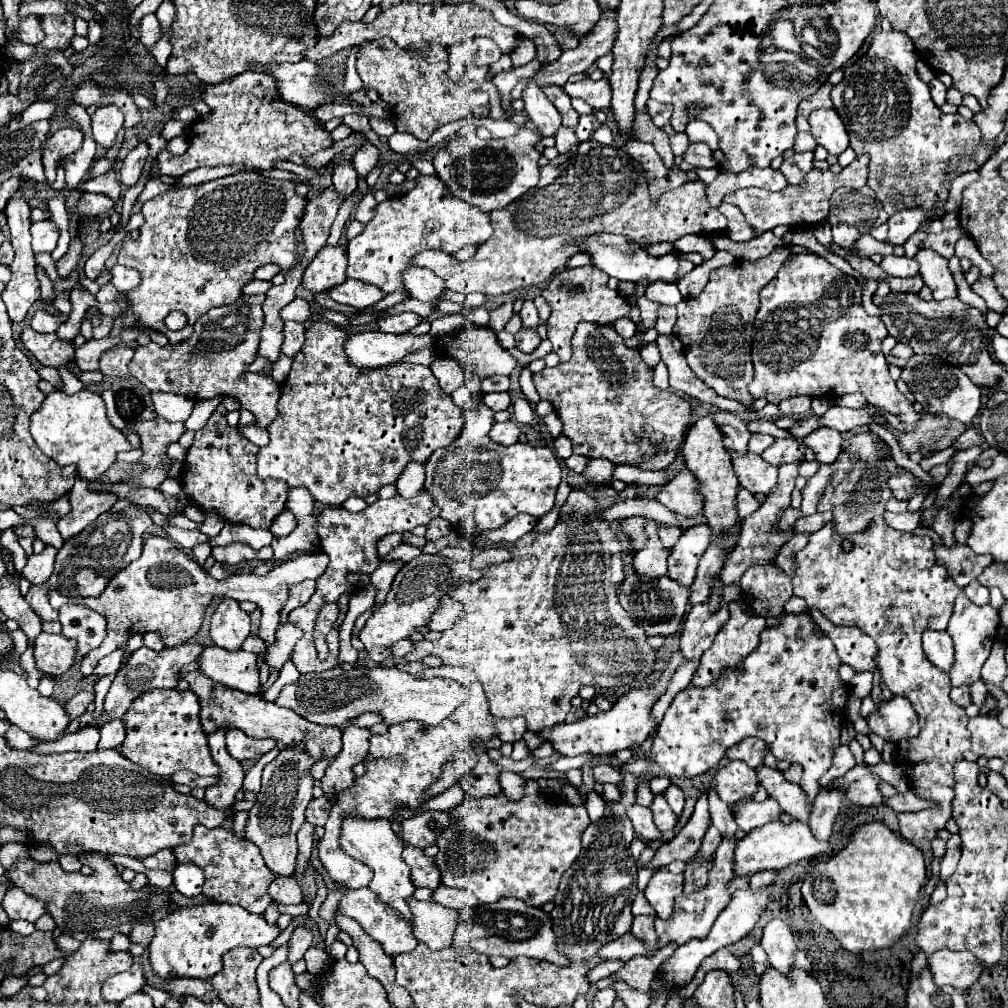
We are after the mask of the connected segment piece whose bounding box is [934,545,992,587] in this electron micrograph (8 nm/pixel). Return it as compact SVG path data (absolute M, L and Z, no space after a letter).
M934 545L934 553L938 557L938 563L948 567L950 575L960 587L966 587L970 581L974 581L978 573L986 569L986 565L992 565L990 557L976 555L968 545L954 545L954 547Z

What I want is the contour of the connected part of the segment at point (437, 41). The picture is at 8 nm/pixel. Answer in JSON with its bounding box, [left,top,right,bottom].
[304,1,518,61]

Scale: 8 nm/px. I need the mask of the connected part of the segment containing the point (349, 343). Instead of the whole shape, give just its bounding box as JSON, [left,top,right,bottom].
[344,331,434,367]

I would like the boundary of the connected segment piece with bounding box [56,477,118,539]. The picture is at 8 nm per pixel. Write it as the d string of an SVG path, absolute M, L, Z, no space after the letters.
M76 477L74 489L68 493L68 497L70 497L72 511L56 523L62 539L70 539L82 533L90 523L94 523L94 519L100 513L110 509L118 499L114 493L90 491L88 481L84 481L82 477Z

